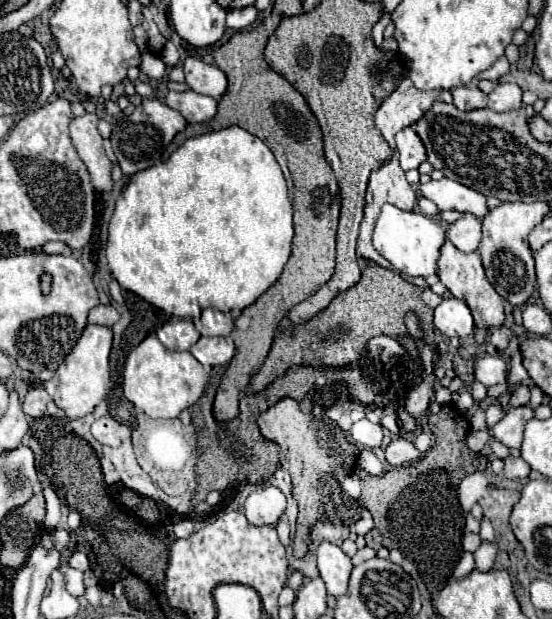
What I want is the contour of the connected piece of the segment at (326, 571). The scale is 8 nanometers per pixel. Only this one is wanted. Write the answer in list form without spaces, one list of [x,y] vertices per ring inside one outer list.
[[[332,542],[318,546],[318,570],[328,588],[328,594],[342,596],[348,590],[348,578],[352,572],[352,558]]]

